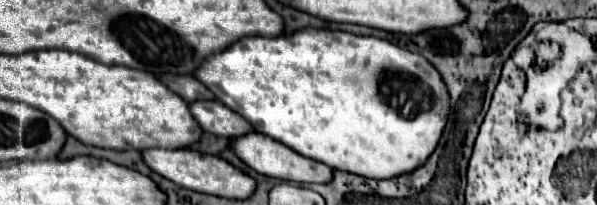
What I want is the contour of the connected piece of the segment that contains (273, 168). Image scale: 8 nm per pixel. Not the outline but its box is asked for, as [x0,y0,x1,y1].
[232,132,332,184]

